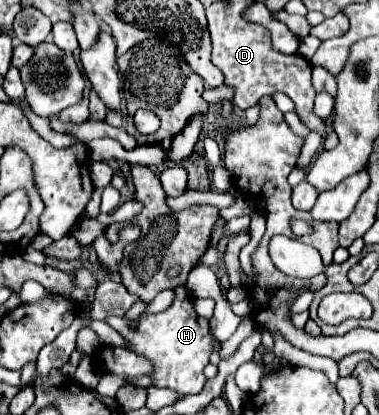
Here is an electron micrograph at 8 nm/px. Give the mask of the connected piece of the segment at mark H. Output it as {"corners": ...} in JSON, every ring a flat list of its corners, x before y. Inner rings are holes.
{"corners":[[178,285,174,289,174,303,166,311,142,317,136,329,130,329,128,319,124,317,108,317,106,323,112,325,126,339,128,351,134,351,146,357,150,363,154,363,154,373,150,373,154,387,172,389,182,397,202,391,206,383,206,377,202,371,208,365,210,353,218,351,220,345,214,343,216,339,210,333,208,321,200,319,194,313,192,297,184,285]]}

